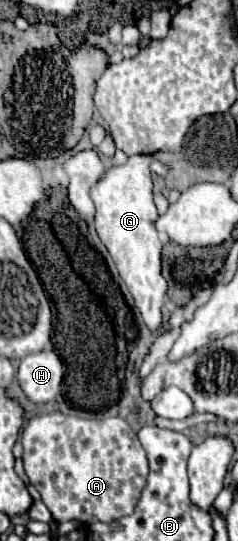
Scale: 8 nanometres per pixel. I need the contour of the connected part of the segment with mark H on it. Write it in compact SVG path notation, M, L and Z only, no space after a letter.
M55 349L27 355L17 371L19 385L33 403L47 403L55 399L63 387L63 375L63 361Z

